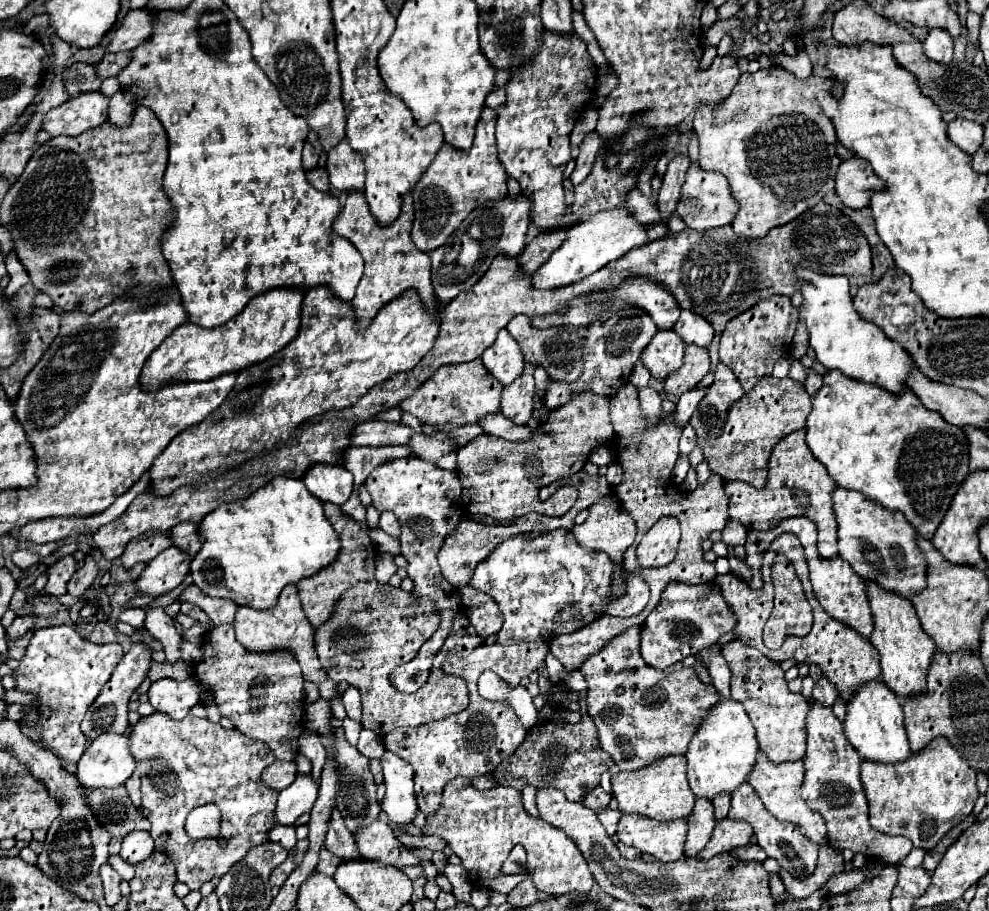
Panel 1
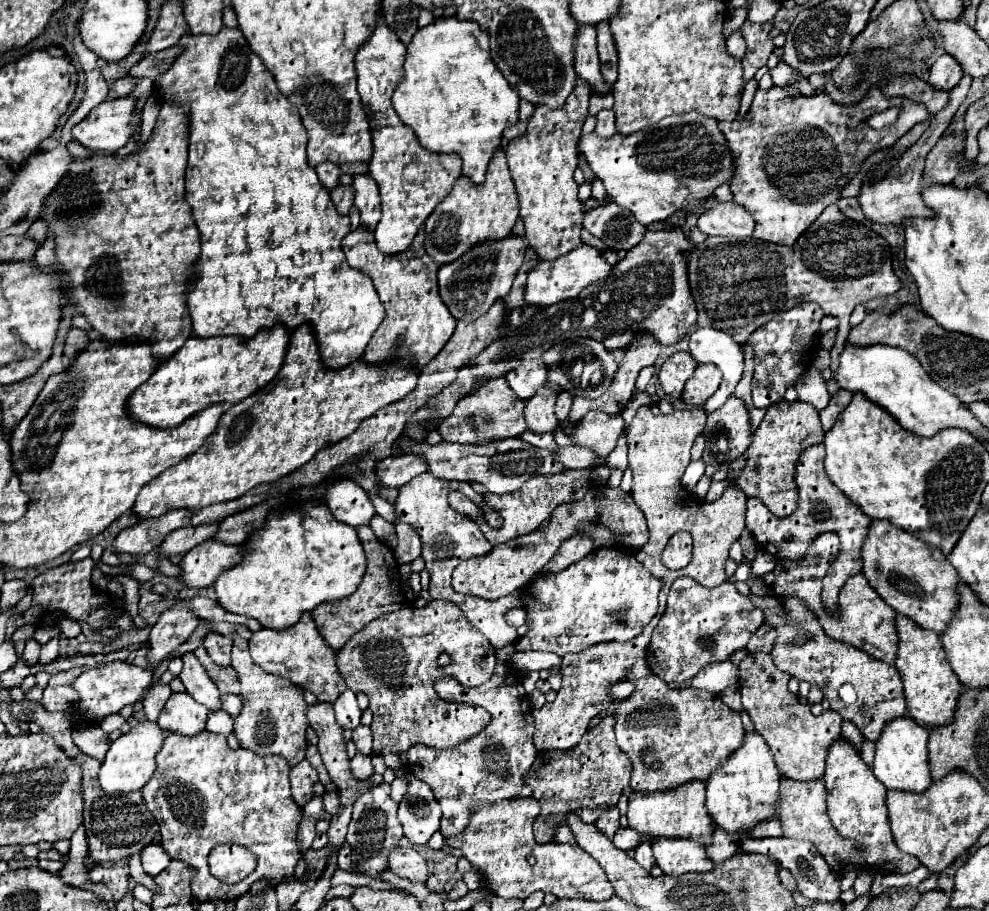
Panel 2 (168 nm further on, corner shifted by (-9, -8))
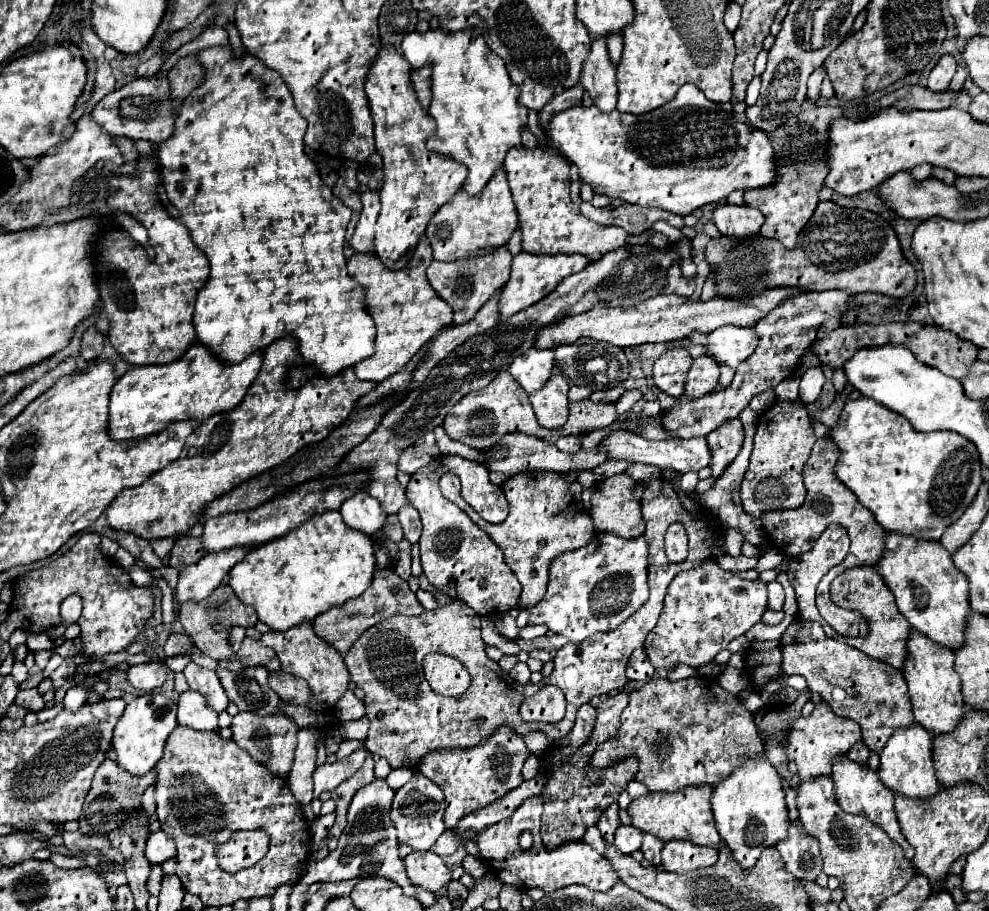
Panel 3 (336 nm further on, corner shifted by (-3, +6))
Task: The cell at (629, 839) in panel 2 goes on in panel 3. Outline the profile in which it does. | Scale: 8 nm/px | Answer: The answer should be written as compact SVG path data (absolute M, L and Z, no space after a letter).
M620 826L616 830L616 840L614 840L616 848L622 852L622 854L632 854L636 850L640 850L642 846L642 832L634 826Z

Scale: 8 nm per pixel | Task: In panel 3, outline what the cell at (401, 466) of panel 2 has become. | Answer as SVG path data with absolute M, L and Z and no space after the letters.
M430 432L426 444L410 446L410 448L406 448L406 450L400 454L398 470L400 470L400 472L406 472L406 474L414 474L418 468L426 466L426 464L428 464L430 460L434 460L436 456L440 456L440 450L438 450L434 432Z

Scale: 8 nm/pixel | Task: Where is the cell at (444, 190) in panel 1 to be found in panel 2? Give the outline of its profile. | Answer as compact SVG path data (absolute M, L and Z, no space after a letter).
M504 148L492 156L488 164L488 174L482 186L474 186L470 178L460 176L456 186L452 186L450 194L436 206L436 210L426 220L426 240L424 248L432 260L438 264L448 264L460 258L470 246L482 240L498 240L512 232L512 226L518 218L518 196L514 190L514 182L510 178Z

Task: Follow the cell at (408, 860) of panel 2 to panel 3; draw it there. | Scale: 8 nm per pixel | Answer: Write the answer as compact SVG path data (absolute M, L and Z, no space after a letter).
M412 852L404 860L408 878L412 884L428 890L438 892L440 888L446 888L452 880L450 868L444 864L444 860L434 852Z

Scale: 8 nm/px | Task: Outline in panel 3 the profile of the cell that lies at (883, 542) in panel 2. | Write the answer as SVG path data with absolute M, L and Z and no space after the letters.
M888 532L884 542L886 550L876 568L886 586L892 590L902 616L914 630L928 636L936 644L954 652L962 648L966 620L970 614L970 594L968 580L952 564L950 552L938 542L920 542L912 536L894 532Z

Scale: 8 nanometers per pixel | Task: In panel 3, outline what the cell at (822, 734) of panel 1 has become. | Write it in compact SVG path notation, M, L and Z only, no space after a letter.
M840 756L834 766L832 766L832 780L834 780L834 788L836 788L836 800L840 804L840 808L848 814L864 814L872 824L878 824L888 836L890 840L894 840L896 844L902 846L902 850L906 852L906 860L912 860L914 856L914 848L906 842L906 838L900 832L900 824L894 812L894 792L890 792L878 778L878 772L860 766L856 762L850 762L846 756Z

